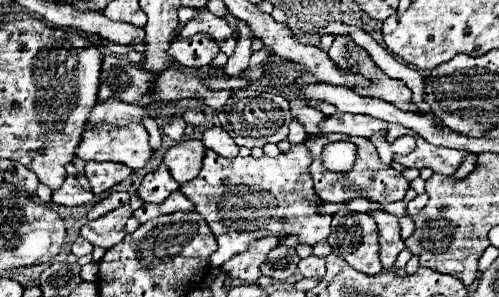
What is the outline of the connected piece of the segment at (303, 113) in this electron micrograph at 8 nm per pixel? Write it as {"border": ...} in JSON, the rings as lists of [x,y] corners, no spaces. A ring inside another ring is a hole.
{"border":[[[291,98],[291,112],[297,116],[297,120],[305,126],[305,132],[311,136],[321,136],[317,124],[325,118],[323,112],[307,106],[305,102],[301,102],[301,98]]]}

